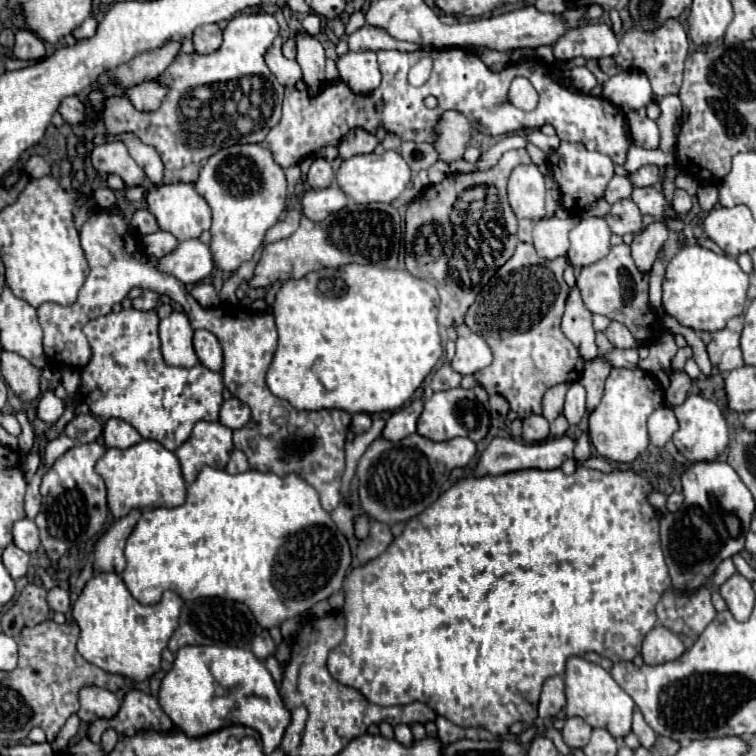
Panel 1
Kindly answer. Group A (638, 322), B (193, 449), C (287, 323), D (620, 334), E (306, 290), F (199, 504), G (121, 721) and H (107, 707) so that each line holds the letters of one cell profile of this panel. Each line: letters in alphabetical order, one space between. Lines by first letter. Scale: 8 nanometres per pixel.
A
B
C E
D
F
G
H

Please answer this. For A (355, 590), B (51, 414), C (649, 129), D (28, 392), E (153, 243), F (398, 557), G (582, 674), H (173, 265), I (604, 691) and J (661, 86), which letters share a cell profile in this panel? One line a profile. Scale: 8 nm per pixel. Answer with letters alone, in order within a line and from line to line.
A F
B
C
D
E
G I
H
J

